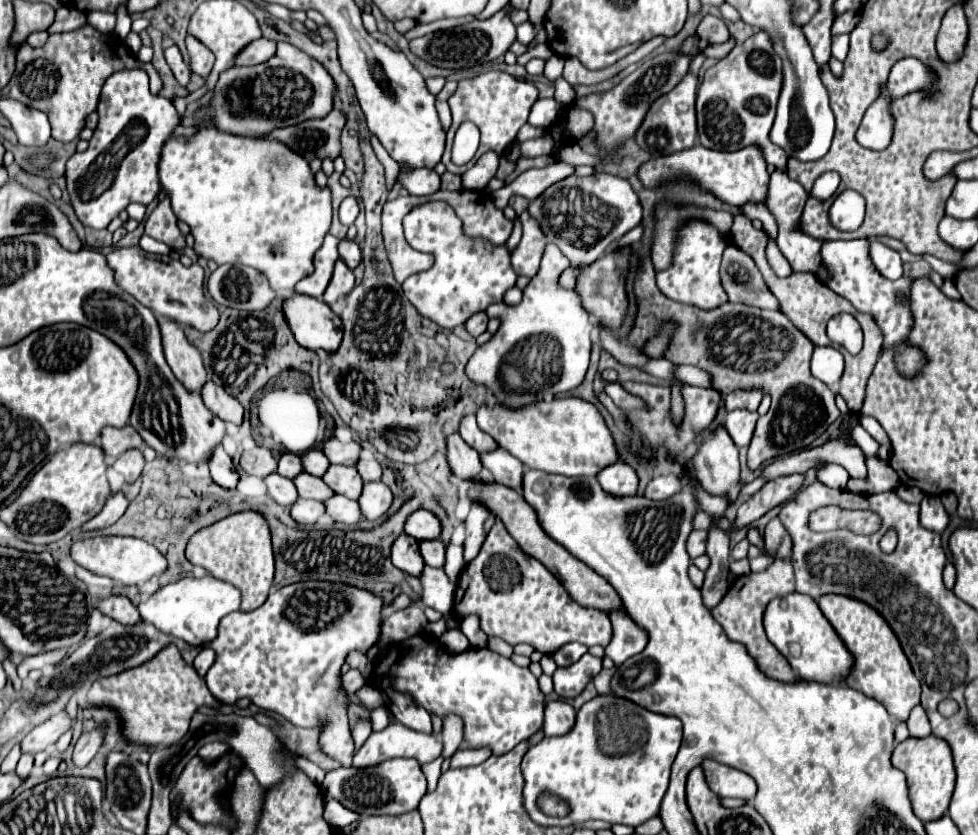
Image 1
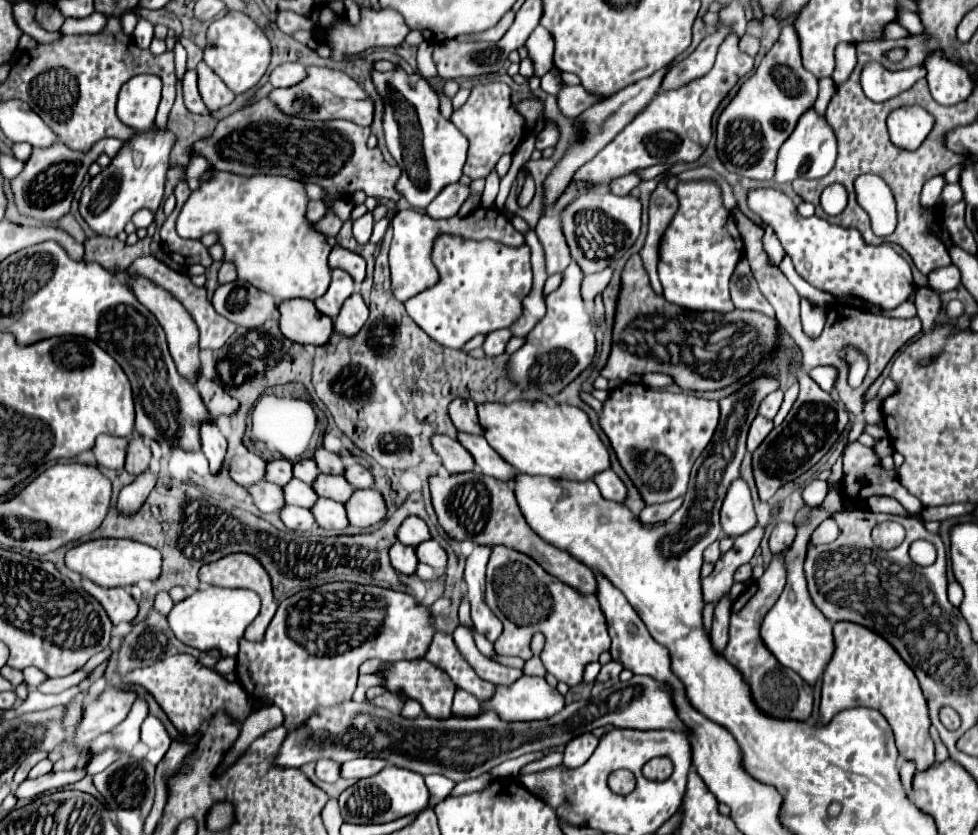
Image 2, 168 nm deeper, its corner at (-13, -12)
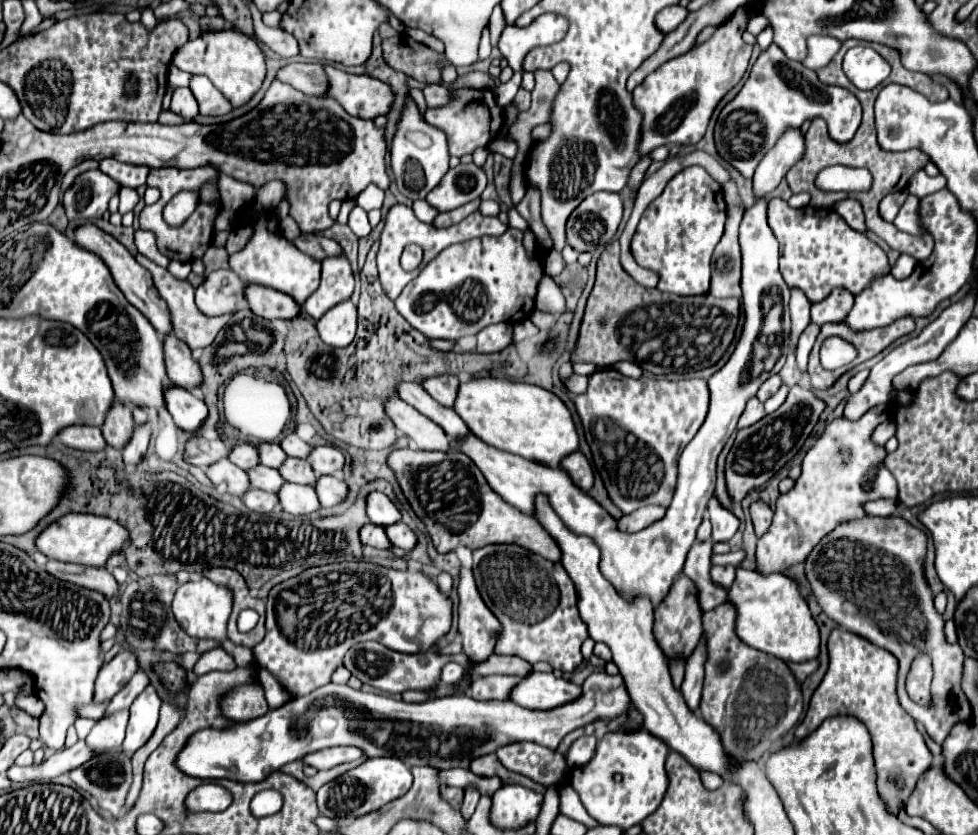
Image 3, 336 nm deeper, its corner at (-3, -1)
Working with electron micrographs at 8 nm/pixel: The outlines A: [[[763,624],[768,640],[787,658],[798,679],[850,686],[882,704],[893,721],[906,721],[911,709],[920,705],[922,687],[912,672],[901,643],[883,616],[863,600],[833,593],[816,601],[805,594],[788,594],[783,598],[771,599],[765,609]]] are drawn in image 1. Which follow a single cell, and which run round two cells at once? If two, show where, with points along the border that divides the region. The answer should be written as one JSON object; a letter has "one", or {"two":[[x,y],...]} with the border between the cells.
{"A":{"two":[[818,601],[820,611],[854,660],[845,683]]}}

